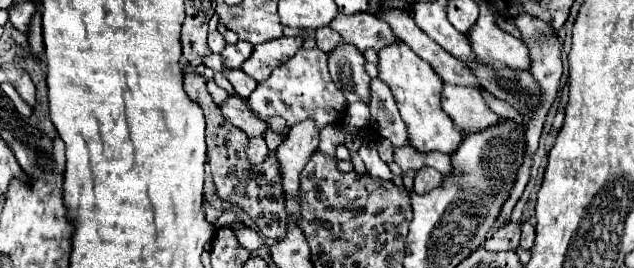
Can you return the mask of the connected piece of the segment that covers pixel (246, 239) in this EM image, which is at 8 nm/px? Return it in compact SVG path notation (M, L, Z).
M231 225L231 229L235 231L235 235L237 235L237 239L241 241L241 245L247 247L249 251L255 251L264 245L260 235L251 228L241 225Z

